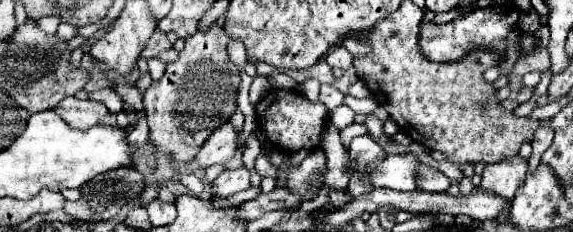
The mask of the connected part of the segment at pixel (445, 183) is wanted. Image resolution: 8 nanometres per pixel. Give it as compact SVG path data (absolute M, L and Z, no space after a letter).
M420 164L418 168L418 188L426 192L448 192L452 186L450 178L446 178L442 172L434 170L432 166Z

